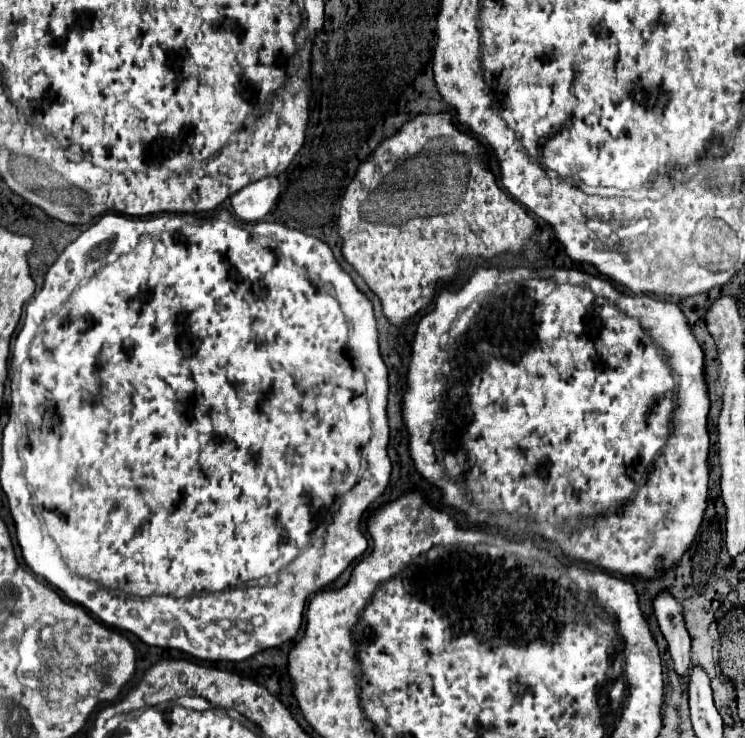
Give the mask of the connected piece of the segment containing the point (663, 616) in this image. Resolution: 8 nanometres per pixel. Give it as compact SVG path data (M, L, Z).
M667 592L659 594L653 602L657 622L665 640L669 642L669 654L673 658L673 668L679 678L689 674L689 656L691 656L691 638L687 634L681 604Z

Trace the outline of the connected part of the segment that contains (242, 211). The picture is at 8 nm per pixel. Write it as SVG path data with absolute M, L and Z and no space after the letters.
M275 176L245 186L231 198L235 214L245 222L259 222L279 196L279 180Z

